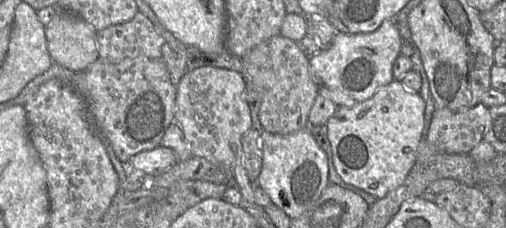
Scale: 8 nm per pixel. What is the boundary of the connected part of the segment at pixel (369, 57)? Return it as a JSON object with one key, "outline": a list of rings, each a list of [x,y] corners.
{"outline":[[[393,18],[385,20],[375,31],[369,33],[346,34],[336,32],[328,47],[322,47],[310,60],[310,70],[318,85],[318,93],[329,98],[338,106],[353,106],[371,98],[379,89],[391,83],[393,64],[400,55],[401,45],[405,42]]]}

